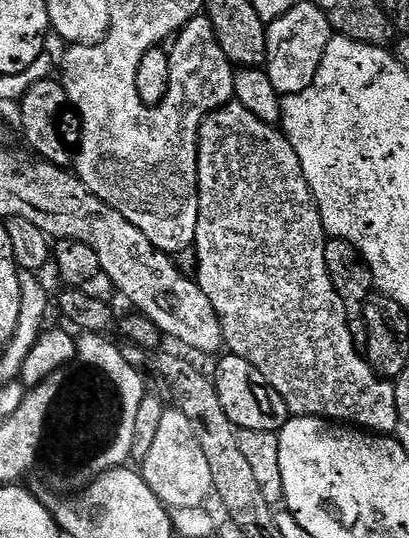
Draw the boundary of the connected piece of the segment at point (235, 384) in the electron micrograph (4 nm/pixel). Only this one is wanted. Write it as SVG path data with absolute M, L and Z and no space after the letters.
M227 352L225 355L219 356L217 361L218 370L212 373L212 380L220 395L220 405L224 407L224 411L235 429L281 433L292 414L285 399L280 395L280 391L276 391L276 387L272 387L272 383L268 383L265 375L252 363L248 363L248 359Z

